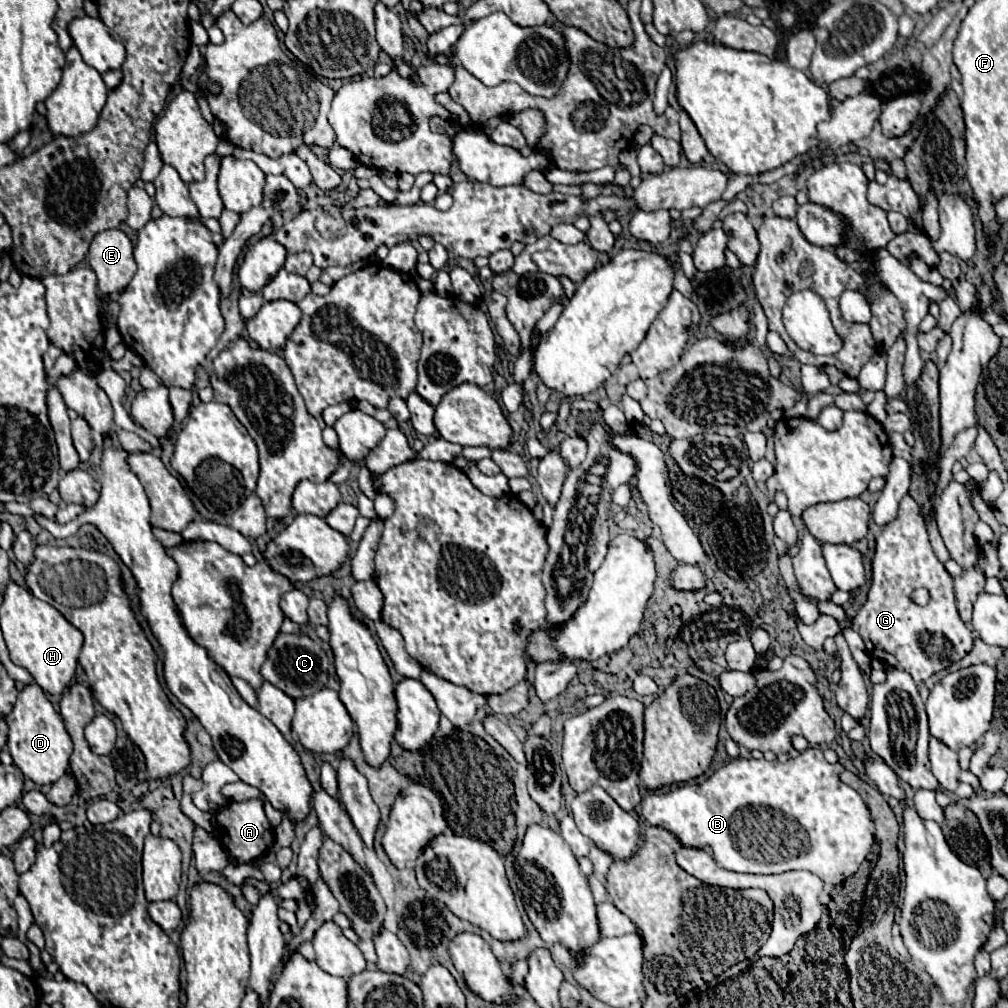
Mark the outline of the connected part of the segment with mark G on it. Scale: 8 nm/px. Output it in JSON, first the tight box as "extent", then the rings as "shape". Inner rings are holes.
{"extent":[852,495,974,683],"shape":[[[904,495],[898,517],[876,537],[872,587],[864,607],[852,619],[852,629],[862,635],[868,653],[896,669],[908,671],[916,683],[966,657],[974,643],[974,633],[956,615],[952,577],[944,571],[944,565],[930,547],[920,511],[922,507],[916,499]],[[918,587],[930,591],[930,603],[926,607],[912,603],[908,597]]]}

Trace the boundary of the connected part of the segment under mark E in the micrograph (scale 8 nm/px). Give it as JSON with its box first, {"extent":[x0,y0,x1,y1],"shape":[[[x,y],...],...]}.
{"extent":[88,229,136,293],"shape":[[[106,229],[94,235],[88,261],[98,277],[100,293],[122,291],[136,273],[134,245],[120,229]]]}

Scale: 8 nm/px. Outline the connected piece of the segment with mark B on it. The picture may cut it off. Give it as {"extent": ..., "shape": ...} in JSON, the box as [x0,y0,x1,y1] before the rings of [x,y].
{"extent":[642,747,874,885],"shape":[[[808,747],[786,763],[732,759],[702,783],[682,783],[668,793],[648,793],[642,799],[642,815],[648,823],[672,831],[686,847],[702,849],[710,845],[716,863],[728,871],[772,875],[806,869],[816,873],[824,883],[836,885],[858,871],[874,843],[870,809],[852,787],[840,781],[842,771],[844,767],[840,763],[830,765],[818,747]]]}

